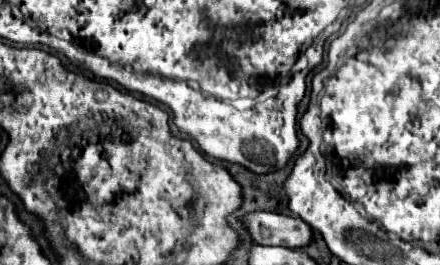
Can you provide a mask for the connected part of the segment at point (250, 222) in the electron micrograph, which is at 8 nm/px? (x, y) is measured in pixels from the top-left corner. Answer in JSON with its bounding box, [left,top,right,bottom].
[243,212,311,248]

